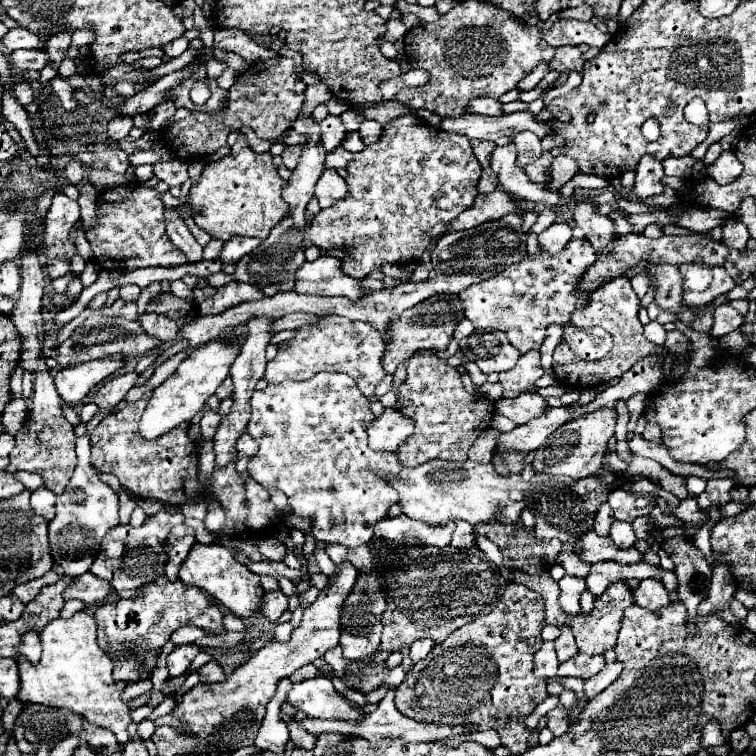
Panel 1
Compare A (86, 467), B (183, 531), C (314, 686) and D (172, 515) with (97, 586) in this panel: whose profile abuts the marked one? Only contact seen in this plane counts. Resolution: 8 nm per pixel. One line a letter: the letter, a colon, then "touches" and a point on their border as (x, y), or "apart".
A: touches (80, 574)
B: apart
C: apart
D: touches (102, 578)

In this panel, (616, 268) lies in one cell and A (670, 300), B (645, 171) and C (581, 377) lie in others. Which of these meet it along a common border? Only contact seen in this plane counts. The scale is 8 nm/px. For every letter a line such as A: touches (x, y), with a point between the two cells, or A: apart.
A: touches (668, 264)
B: apart
C: touches (607, 282)

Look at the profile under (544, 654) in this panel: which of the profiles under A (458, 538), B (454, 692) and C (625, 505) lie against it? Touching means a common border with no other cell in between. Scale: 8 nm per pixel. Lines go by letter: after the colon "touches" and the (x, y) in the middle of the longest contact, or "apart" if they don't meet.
A: apart
B: touches (532, 664)
C: apart

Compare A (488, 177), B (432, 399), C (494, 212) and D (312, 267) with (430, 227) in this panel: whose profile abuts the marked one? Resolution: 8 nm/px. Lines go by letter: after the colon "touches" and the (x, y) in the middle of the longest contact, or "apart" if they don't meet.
A: touches (478, 182)
B: apart
C: touches (461, 213)
D: touches (347, 274)

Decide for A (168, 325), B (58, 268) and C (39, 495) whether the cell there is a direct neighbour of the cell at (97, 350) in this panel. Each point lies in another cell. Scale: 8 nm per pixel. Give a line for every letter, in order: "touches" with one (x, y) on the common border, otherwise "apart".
A: touches (147, 333)
B: apart
C: apart

